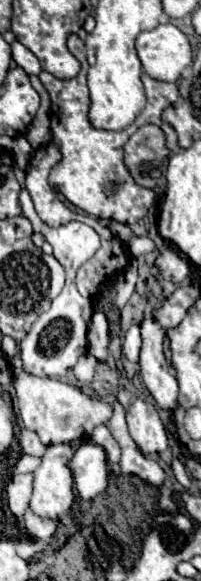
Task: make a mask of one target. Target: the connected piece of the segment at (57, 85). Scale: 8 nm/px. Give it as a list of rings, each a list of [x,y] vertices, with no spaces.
[[[72,35],[68,39],[68,49],[82,63],[80,75],[76,79],[60,81],[60,79],[52,77],[50,73],[44,73],[44,71],[40,73],[40,81],[44,83],[44,87],[46,87],[46,91],[50,93],[50,99],[52,99],[52,111],[50,111],[52,137],[54,137],[56,145],[60,145],[60,151],[62,151],[62,161],[58,165],[54,165],[52,171],[50,171],[50,185],[54,189],[58,189],[60,193],[64,193],[64,197],[72,205],[80,207],[82,211],[86,211],[94,217],[134,225],[148,213],[156,195],[150,189],[142,189],[142,187],[134,185],[128,169],[122,163],[122,147],[138,127],[142,127],[146,123],[154,123],[160,129],[164,129],[164,133],[168,137],[168,149],[170,151],[178,149],[176,131],[168,123],[164,123],[162,117],[160,117],[162,111],[178,99],[178,87],[176,87],[176,83],[156,81],[156,79],[152,79],[150,75],[144,73],[142,83],[144,83],[144,87],[148,87],[148,103],[146,103],[144,111],[136,117],[136,121],[122,131],[96,129],[96,127],[92,127],[92,123],[88,119],[90,95],[88,95],[88,87],[86,87],[88,61],[86,61],[84,41],[80,41],[76,35]]]

